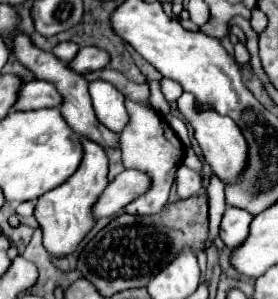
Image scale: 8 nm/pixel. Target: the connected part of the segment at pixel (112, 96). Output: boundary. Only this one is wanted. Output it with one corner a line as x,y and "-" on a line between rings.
94,80
90,84
90,96
92,104
96,110
96,116
104,126
108,126
112,132
120,134
124,126
130,122
126,106
124,106
124,96
122,92
112,86
110,82
104,80

